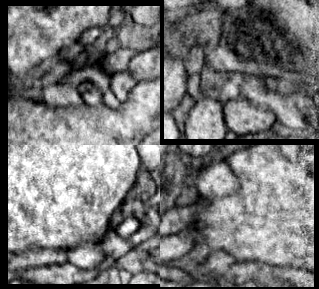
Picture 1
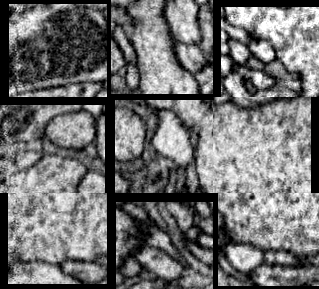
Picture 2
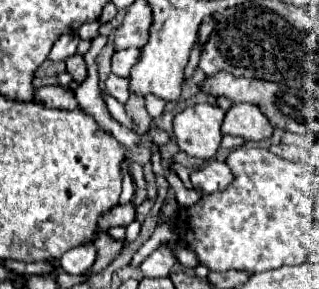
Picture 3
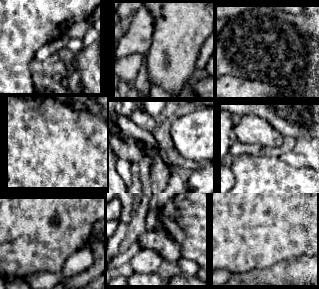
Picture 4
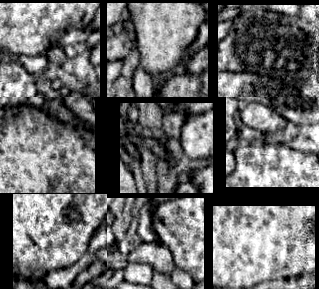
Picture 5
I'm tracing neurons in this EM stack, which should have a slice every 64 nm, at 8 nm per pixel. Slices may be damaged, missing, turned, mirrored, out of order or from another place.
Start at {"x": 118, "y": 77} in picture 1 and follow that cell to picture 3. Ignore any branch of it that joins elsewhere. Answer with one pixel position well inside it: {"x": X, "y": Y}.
{"x": 118, "y": 87}

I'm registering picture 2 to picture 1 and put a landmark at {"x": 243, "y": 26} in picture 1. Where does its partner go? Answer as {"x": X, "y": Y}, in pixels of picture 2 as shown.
{"x": 88, "y": 36}

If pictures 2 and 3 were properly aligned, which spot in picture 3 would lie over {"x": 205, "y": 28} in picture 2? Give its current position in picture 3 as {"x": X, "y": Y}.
{"x": 118, "y": 30}

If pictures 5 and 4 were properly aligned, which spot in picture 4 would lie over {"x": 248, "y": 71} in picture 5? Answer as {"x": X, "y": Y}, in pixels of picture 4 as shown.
{"x": 247, "y": 72}

